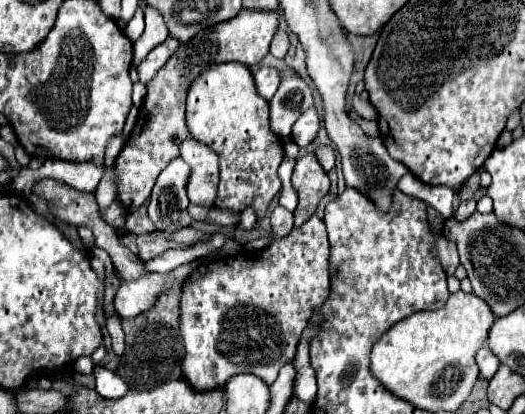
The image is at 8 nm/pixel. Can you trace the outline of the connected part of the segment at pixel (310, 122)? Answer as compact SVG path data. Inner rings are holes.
M311 106L307 112L303 112L297 122L293 124L293 132L291 132L291 138L293 142L303 148L307 146L315 136L317 136L317 130L321 126L321 120L319 120L319 112Z

